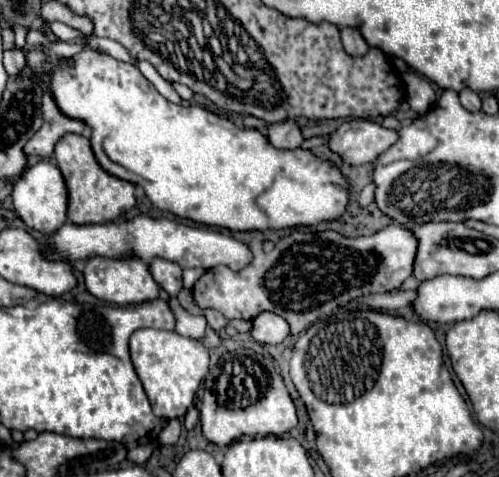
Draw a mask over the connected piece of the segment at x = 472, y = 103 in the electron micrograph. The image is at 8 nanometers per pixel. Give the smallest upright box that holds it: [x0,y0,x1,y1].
[459,89,481,113]

